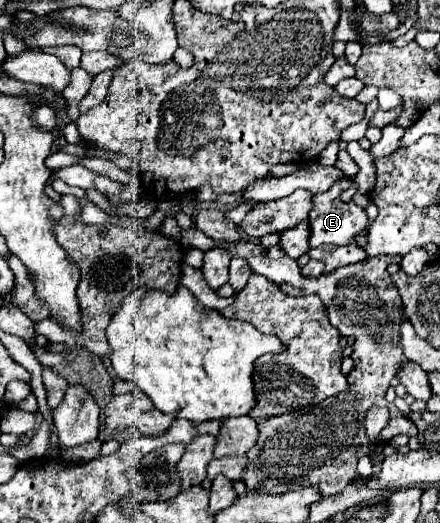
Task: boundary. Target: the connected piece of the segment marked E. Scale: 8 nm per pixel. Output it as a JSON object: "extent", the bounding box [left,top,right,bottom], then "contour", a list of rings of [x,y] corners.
{"extent":[310,178,370,246],"contour":[[[346,178],[336,188],[314,196],[314,204],[310,210],[310,228],[312,238],[310,244],[322,246],[322,244],[334,244],[334,246],[346,246],[356,240],[356,236],[370,226],[370,218],[366,210],[358,208],[356,204],[344,204],[340,200],[340,194],[350,188],[352,180]]]}

